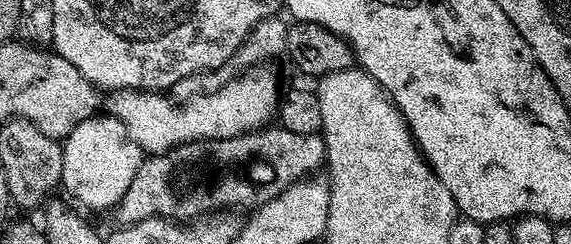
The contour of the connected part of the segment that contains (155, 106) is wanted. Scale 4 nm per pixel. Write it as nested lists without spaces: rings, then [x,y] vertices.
[[[251,70],[240,78],[224,84],[206,98],[199,94],[181,106],[174,106],[163,92],[116,90],[108,93],[106,113],[121,122],[131,140],[148,155],[163,154],[182,142],[196,142],[202,138],[228,138],[245,134],[248,130],[262,130],[276,117],[281,101],[281,89],[271,74]]]

